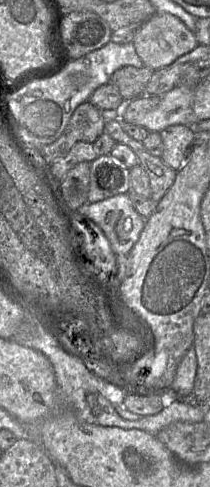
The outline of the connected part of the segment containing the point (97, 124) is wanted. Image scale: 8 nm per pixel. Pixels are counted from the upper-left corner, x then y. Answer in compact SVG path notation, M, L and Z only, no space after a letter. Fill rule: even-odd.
M90 101L80 104L74 111L62 135L42 149L44 157L51 161L65 156L79 141L94 143L104 132L106 118L102 110Z

